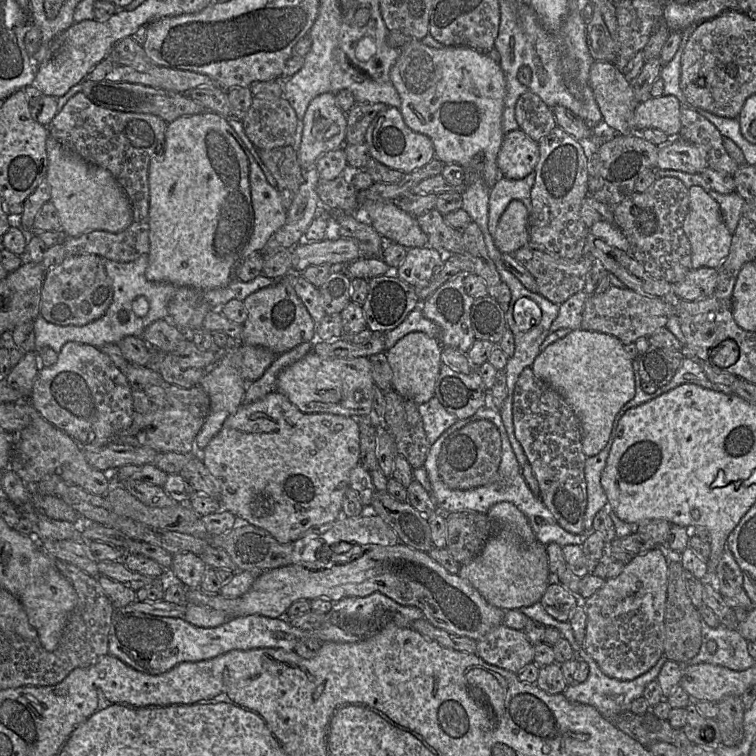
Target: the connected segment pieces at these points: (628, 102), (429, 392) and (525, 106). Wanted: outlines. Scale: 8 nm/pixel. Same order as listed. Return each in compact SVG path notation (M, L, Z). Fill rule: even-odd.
M595 61L589 69L589 85L602 122L617 134L629 133L628 121L638 103L623 73L613 63Z
M419 331L404 336L389 350L386 359L392 370L392 386L404 399L421 404L435 396L435 385L440 372L442 346L438 339Z
M533 92L519 97L515 105L515 117L520 129L536 142L557 125L552 109Z

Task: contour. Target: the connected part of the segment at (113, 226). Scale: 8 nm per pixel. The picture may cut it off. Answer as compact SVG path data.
M49 135L46 154L45 178L50 188L50 202L57 210L61 230L66 237L78 237L95 230L118 233L131 224L132 208L129 199L108 170L85 161Z

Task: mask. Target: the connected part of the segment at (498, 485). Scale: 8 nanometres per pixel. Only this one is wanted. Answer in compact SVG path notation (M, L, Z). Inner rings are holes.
M484 406L480 408L472 417L464 420L458 420L457 423L447 429L445 434L442 434L437 439L437 441L430 446L423 467L425 468L429 481L431 483L432 499L434 500L437 509L442 513L449 514L463 510L472 510L480 513L487 513L493 505L499 502L510 502L527 517L537 540L542 545L548 545L550 543L556 543L561 547L569 544L582 545L587 538L587 533L572 534L564 530L557 523L549 509L544 505L541 498L539 496L536 496L531 491L527 482L520 473L520 466L511 447L505 427L502 423L500 411L495 407ZM479 419L486 419L492 422L497 427L500 434L501 462L499 465L499 480L493 482L492 484L479 486L477 488L468 490L451 489L443 483L438 471L438 459L442 446L448 440L447 437L455 432L457 429L460 429L466 424Z

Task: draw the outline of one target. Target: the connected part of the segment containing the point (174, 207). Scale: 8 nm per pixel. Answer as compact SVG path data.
M214 112L181 116L167 124L162 145L158 145L148 169L149 184L149 242L148 267L145 272L151 282L168 282L175 286L192 287L200 290L222 288L236 278L242 263L254 253L263 253L268 241L289 222L290 209L282 201L280 192L266 179L251 151L230 125L230 121Z

